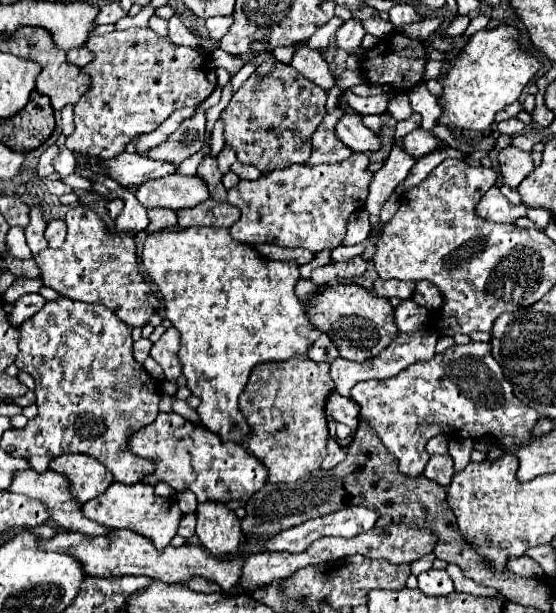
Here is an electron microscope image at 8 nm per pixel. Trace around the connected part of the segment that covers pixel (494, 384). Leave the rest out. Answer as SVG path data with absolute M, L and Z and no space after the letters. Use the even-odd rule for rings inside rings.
M489 343L453 345L429 361L415 363L403 373L383 381L359 381L351 389L351 399L359 405L359 421L365 421L399 459L399 471L411 477L421 475L429 453L425 445L431 437L445 433L451 439L497 437L509 451L531 439L529 431L539 415L521 403L503 377L499 363L491 355Z

